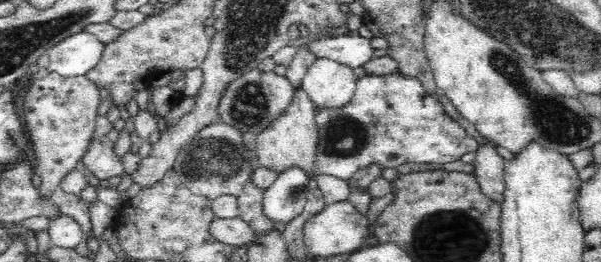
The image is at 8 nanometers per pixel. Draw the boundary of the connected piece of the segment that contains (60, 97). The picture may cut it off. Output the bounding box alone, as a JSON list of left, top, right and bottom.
[23,72,100,199]

